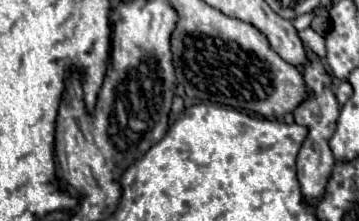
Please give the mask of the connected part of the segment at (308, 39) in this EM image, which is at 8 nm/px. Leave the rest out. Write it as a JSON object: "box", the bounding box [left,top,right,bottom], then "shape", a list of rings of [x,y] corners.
{"box":[299,28,326,58],"shape":[[[305,28],[305,30],[299,32],[299,38],[301,38],[301,42],[305,44],[305,48],[313,50],[319,58],[326,56],[325,40],[321,34],[317,34],[317,32],[311,30],[311,28]]]}

